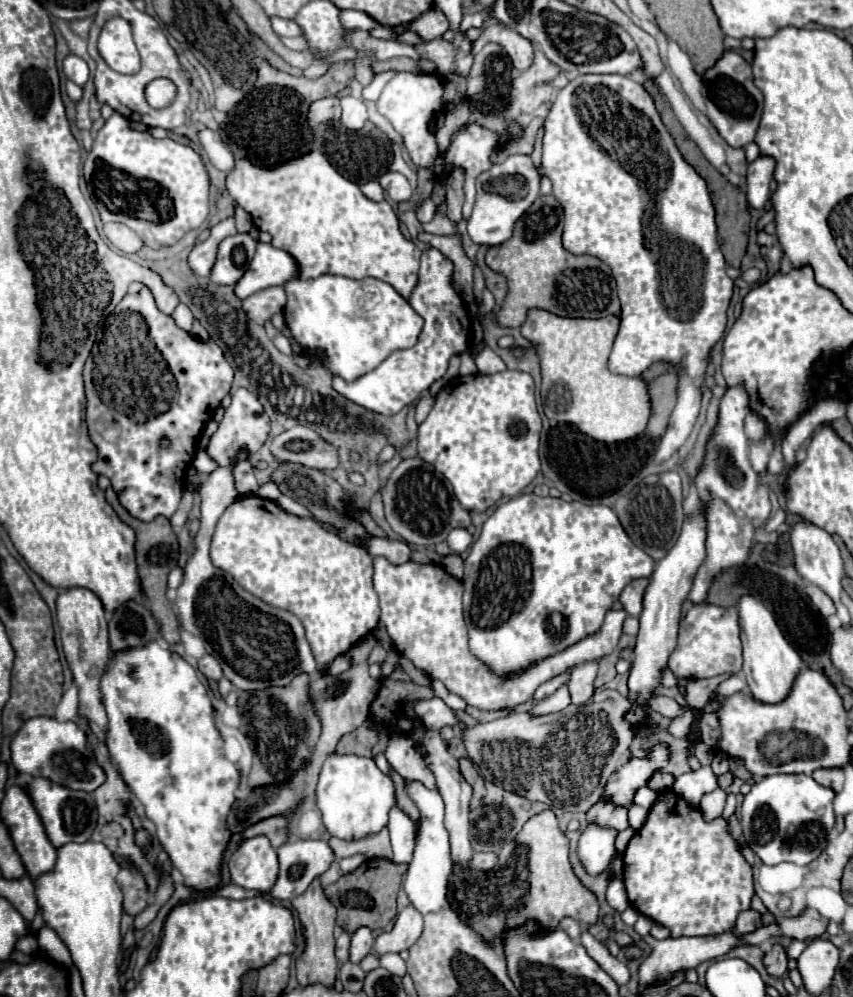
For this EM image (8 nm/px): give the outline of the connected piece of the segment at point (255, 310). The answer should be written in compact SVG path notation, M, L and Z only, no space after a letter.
M282 286L260 290L252 294L250 298L242 300L242 308L248 314L248 318L260 326L264 326L272 318L272 314L282 312L284 304L286 304L286 296Z

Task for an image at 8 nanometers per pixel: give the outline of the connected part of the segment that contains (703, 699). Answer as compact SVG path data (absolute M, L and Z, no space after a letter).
M720 674L720 676L714 676L714 678L706 678L706 680L688 680L688 684L686 684L688 704L702 710L714 698L718 684L724 682L730 676L734 676L734 674Z

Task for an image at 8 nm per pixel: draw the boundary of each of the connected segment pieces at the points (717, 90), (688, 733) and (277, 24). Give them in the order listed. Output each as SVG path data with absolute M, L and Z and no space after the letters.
M730 50L724 52L716 66L704 74L702 94L706 98L706 116L732 148L744 148L754 140L764 110L764 96L754 84L750 64L740 54Z
M684 708L682 718L672 720L668 732L670 732L672 736L676 736L676 738L692 738L692 724L694 724L694 716L692 716L690 710Z
M272 18L272 28L278 36L288 36L296 38L302 34L302 28L294 20L284 20L284 18Z

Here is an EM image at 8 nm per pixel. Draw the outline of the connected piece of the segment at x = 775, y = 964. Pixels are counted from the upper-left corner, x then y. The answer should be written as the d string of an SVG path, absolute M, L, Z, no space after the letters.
M774 944L774 950L764 954L764 966L766 966L770 976L784 978L784 974L788 972L786 964L788 964L788 958L786 958L786 952L784 952L784 948L780 944Z

